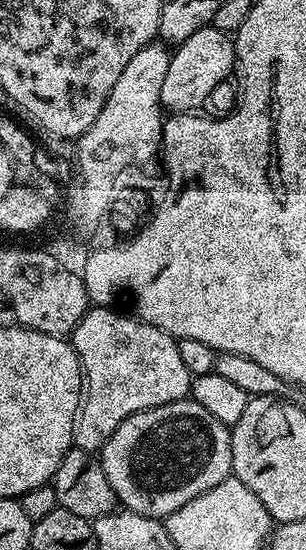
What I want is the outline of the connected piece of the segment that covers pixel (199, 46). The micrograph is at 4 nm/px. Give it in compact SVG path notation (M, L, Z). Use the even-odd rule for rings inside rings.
M211 27L194 31L194 35L190 35L190 39L186 39L181 45L175 46L174 52L170 56L170 67L166 67L166 79L162 79L161 106L172 115L199 110L199 105L227 79L228 72L231 69L233 72L235 65L236 47L229 34Z

